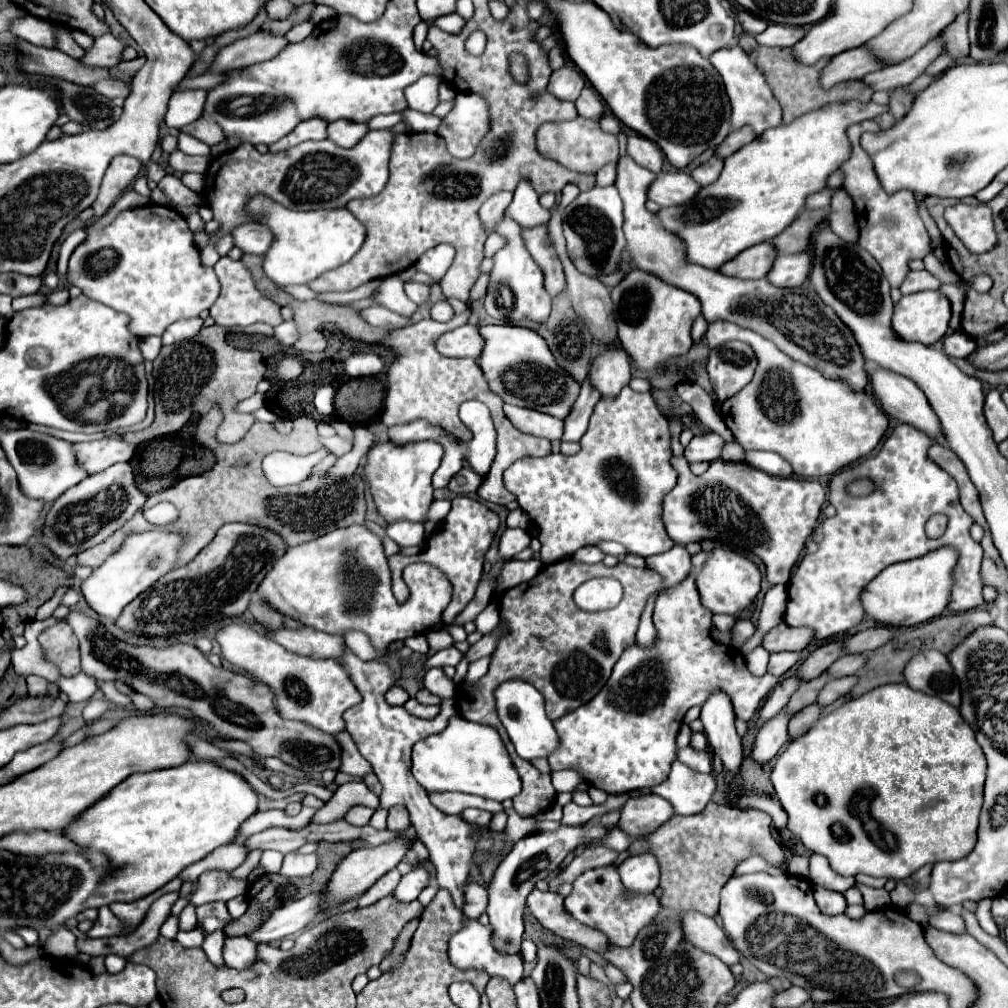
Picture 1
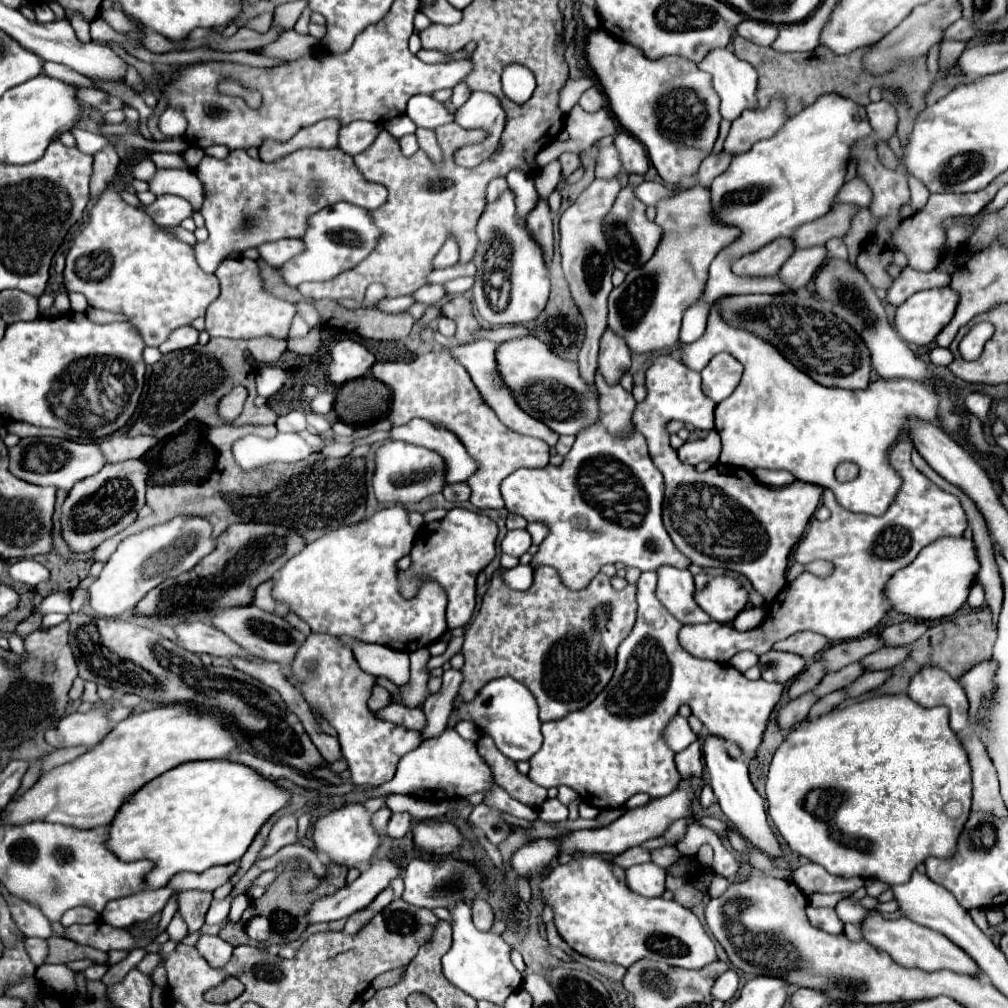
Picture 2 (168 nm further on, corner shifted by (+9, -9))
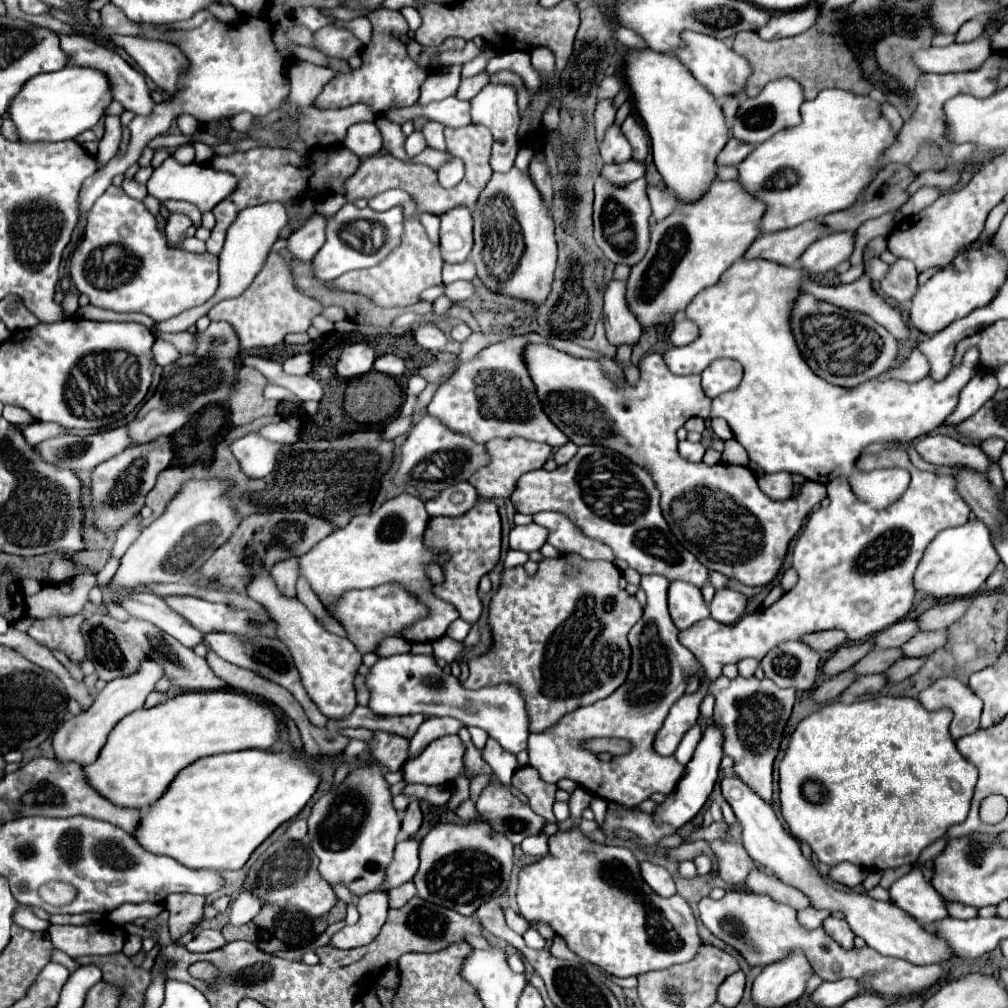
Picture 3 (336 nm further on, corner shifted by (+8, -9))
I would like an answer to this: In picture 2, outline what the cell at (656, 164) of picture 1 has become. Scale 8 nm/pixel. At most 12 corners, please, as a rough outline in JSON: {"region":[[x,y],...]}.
{"region":[[628,131],[614,145],[628,173],[648,171],[646,147]]}

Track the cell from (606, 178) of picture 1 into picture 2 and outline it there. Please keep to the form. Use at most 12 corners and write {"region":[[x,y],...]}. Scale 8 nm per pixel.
{"region":[[614,145],[602,147],[596,157],[596,177],[610,179],[622,171]]}

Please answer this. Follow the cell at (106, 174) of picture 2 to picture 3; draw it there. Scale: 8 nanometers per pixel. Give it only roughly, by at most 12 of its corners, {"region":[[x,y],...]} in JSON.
{"region":[[105,119],[105,135],[99,141],[97,161],[105,165],[121,143],[121,121]]}

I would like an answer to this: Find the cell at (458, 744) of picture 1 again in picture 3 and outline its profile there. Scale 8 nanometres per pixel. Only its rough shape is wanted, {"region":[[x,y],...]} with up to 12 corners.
{"region":[[457,735],[405,761],[403,781],[439,785],[473,779]]}

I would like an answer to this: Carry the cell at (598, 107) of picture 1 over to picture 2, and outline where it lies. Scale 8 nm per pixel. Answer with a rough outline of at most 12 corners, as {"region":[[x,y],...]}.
{"region":[[594,85],[582,93],[578,105],[598,111],[606,105],[602,87]]}

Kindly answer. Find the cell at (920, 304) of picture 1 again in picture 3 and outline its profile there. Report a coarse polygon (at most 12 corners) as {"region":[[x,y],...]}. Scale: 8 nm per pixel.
{"region":[[965,247],[917,289],[909,317],[937,333],[997,295],[1007,261]]}

